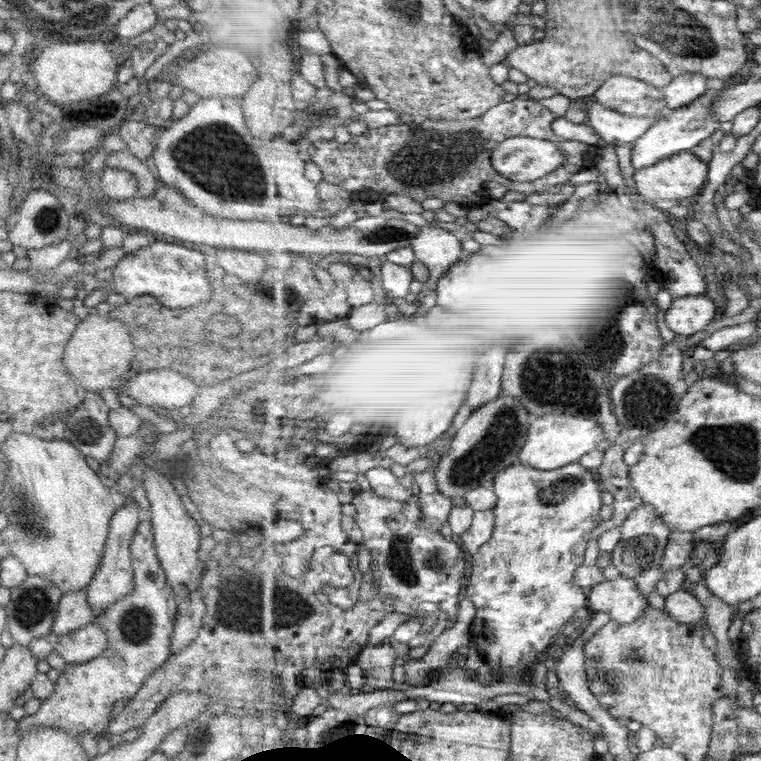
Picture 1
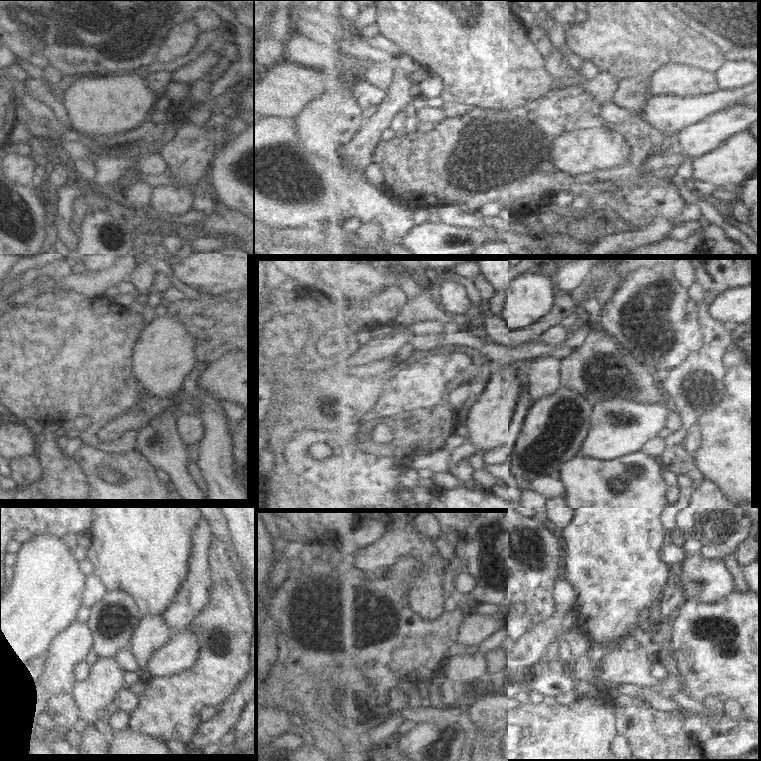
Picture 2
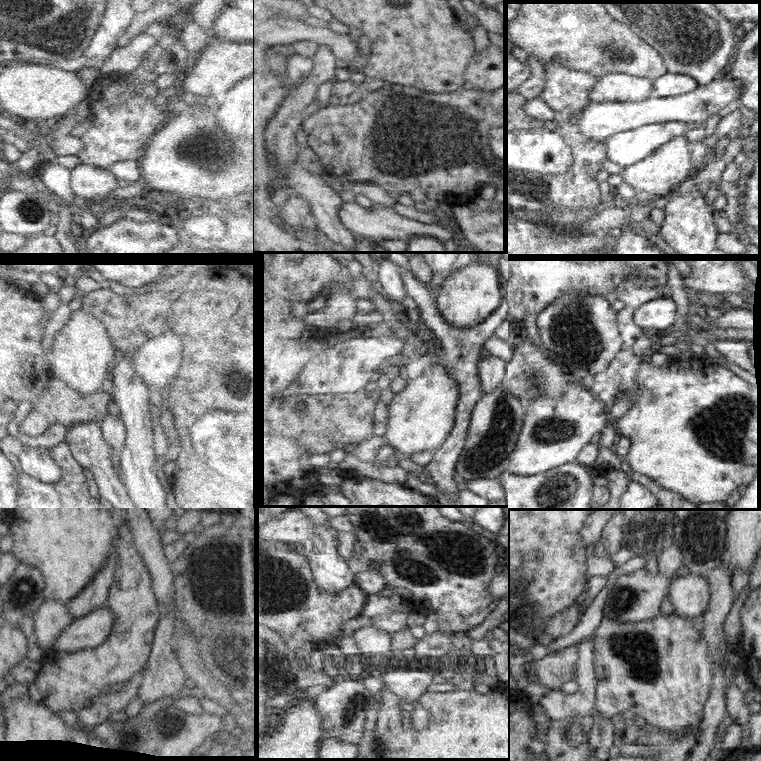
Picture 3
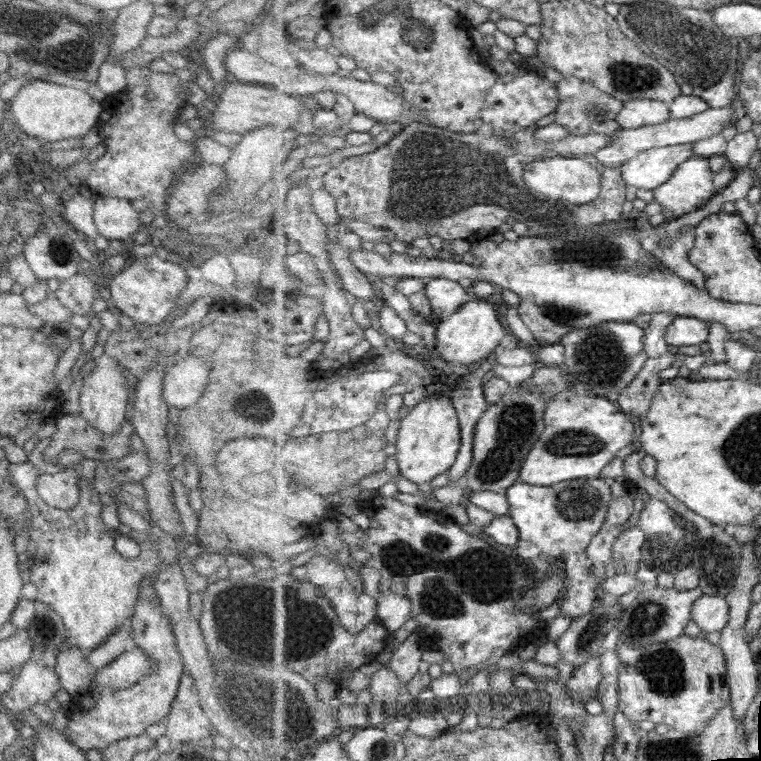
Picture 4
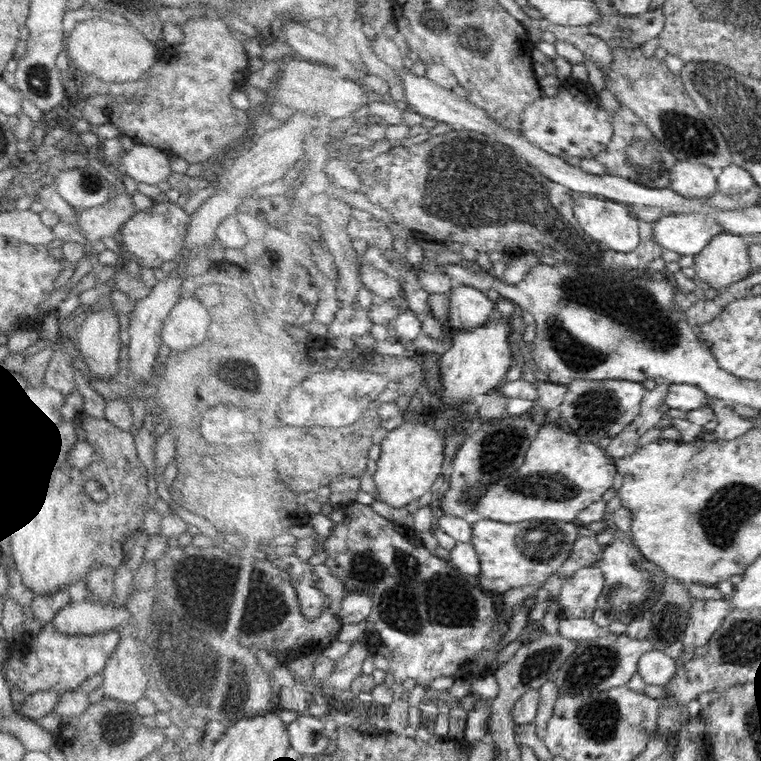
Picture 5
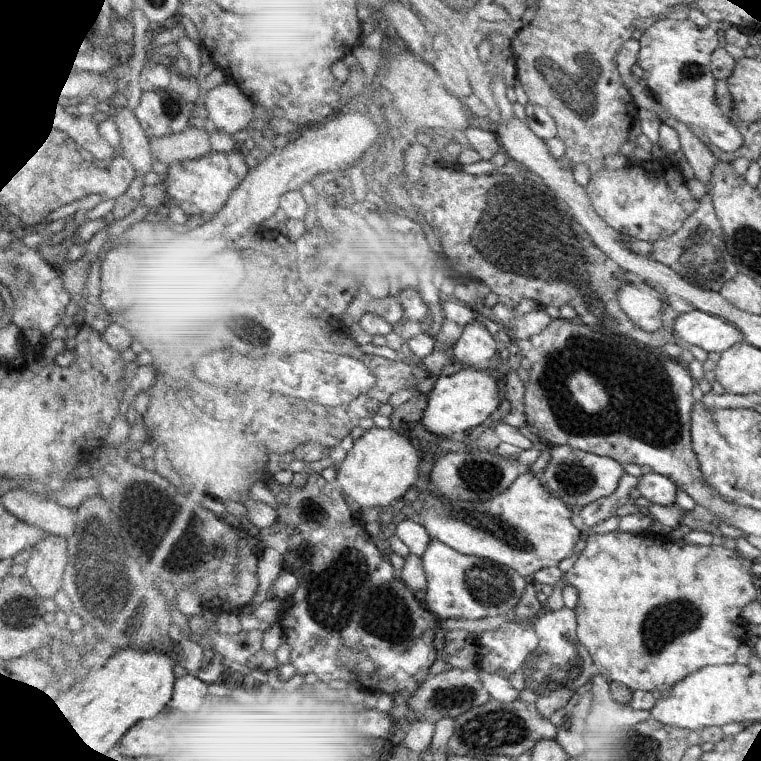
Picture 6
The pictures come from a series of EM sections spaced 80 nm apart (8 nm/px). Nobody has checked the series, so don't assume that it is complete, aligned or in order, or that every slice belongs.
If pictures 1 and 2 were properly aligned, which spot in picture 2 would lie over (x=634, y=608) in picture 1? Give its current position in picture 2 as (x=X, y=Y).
(x=714, y=581)

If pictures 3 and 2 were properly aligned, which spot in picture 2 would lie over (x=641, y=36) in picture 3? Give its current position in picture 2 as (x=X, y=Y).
(x=699, y=30)

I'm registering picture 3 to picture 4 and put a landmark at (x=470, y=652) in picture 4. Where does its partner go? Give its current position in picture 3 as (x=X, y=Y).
(x=452, y=619)

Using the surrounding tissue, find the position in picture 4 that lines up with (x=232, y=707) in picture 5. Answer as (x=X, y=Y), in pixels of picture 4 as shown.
(x=295, y=732)

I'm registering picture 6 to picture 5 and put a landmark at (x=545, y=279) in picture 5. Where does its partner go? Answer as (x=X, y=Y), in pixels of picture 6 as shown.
(x=558, y=337)

